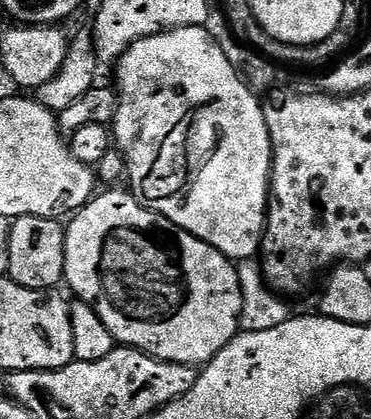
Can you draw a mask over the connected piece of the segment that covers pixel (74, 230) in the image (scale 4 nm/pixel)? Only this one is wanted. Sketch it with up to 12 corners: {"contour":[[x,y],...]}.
{"contour":[[122,187],[65,226],[65,284],[119,346],[205,366],[235,262]]}

